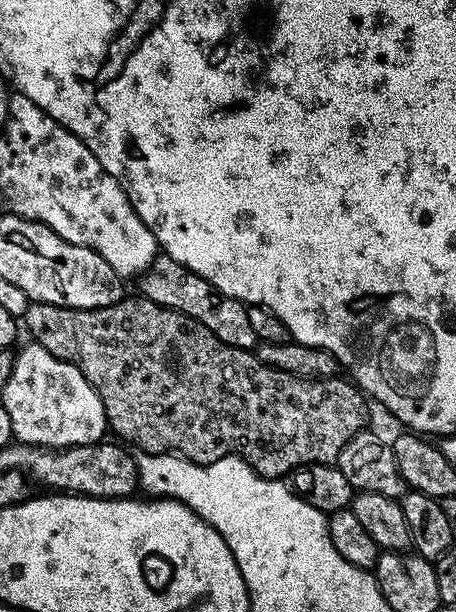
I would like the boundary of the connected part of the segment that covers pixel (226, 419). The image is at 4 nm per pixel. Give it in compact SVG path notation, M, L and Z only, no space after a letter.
M123 298L117 304L107 308L61 308L55 304L39 304L30 302L26 308L24 317L24 328L31 332L33 343L44 346L56 358L67 360L69 364L74 364L84 374L84 378L96 390L100 402L104 406L106 423L111 433L115 432L123 441L131 440L136 447L142 448L143 453L161 452L163 454L174 453L191 460L193 464L211 464L227 454L233 454L241 458L248 466L252 466L254 472L259 472L261 476L267 476L269 480L286 478L293 473L294 469L305 464L334 464L338 459L340 450L356 433L363 431L366 424L366 404L367 397L357 384L346 378L327 378L324 380L309 380L307 376L293 376L284 374L275 368L269 368L266 364L259 362L257 355L253 351L244 348L233 348L228 346L228 342L220 342L208 326L188 318L171 308L160 306L156 302L145 298L129 300Z

